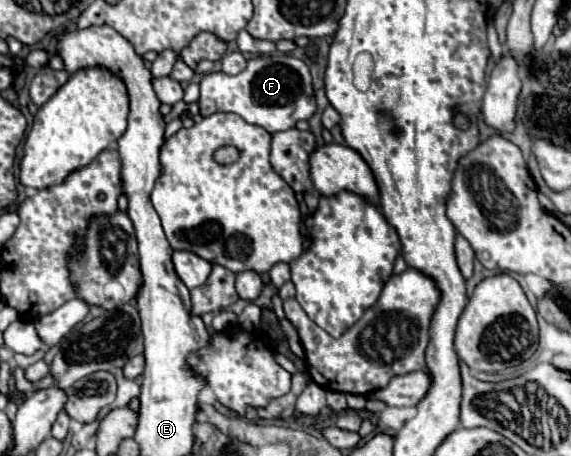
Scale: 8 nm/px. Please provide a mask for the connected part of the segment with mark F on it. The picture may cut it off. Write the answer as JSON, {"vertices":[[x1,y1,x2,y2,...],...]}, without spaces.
{"vertices":[[262,55,248,61,246,69,238,75,226,75,226,73,208,73,200,81,200,115,208,117,216,111,230,111,240,115,246,123,264,127,268,133,286,131,296,125,300,119,310,119,316,111,316,97,312,89,312,77,308,71,308,65,302,59,290,57,290,55]]}

